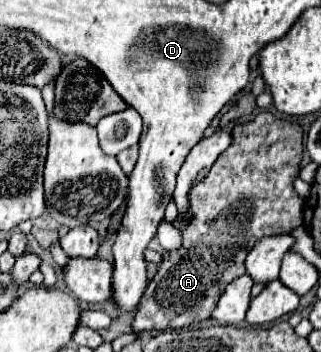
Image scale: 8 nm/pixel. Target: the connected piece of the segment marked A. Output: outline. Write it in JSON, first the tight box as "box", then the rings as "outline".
{"box":[132,111,304,331],"outline":[[[262,111],[254,121],[236,125],[232,129],[230,147],[216,159],[206,179],[190,189],[190,207],[186,211],[186,225],[180,229],[182,247],[176,251],[164,251],[156,275],[148,283],[142,305],[136,311],[132,327],[136,331],[182,331],[190,325],[212,319],[212,309],[224,291],[224,287],[246,273],[246,251],[264,235],[290,233],[304,225],[304,201],[294,191],[294,179],[300,173],[302,161],[302,127]]]}

